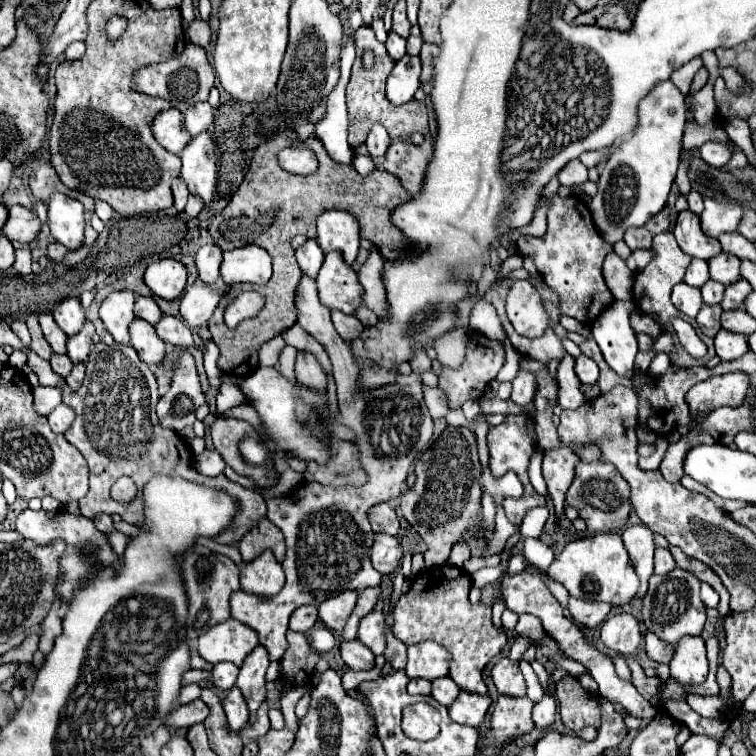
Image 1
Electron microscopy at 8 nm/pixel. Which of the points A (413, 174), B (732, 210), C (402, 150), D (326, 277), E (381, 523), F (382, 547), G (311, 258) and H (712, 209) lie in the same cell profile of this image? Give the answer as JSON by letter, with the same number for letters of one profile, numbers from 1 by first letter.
{"A":1,"B":2,"C":1,"D":3,"E":4,"F":5,"G":6,"H":2}

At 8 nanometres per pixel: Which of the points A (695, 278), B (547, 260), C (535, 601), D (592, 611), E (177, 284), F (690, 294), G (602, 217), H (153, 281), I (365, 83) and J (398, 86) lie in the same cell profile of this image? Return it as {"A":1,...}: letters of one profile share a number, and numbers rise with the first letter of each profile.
{"A":1,"B":2,"C":3,"D":4,"E":5,"F":6,"G":7,"H":5,"I":8,"J":9}

